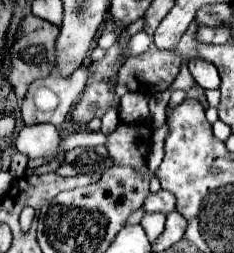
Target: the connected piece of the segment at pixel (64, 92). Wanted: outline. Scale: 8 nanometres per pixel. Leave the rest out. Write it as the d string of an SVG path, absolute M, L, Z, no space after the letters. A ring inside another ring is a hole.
M81 65L69 79L51 73L45 79L33 81L21 105L25 125L33 123L61 125L71 105L75 105L81 99L89 73L91 69L87 65Z

